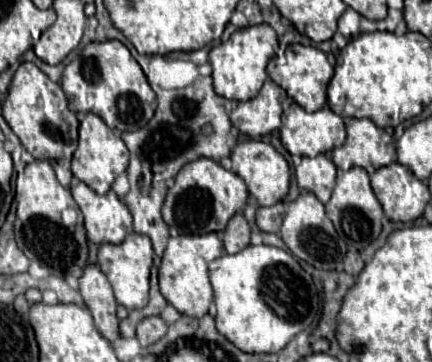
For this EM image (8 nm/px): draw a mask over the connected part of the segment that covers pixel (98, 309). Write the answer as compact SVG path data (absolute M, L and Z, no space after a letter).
M92 263L84 267L82 277L78 279L80 295L88 307L88 311L94 317L94 323L98 331L108 339L114 341L118 333L118 317L116 317L116 301L112 295L112 287L106 279L106 275Z

